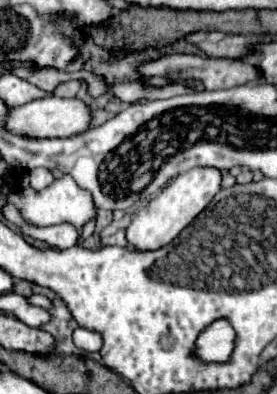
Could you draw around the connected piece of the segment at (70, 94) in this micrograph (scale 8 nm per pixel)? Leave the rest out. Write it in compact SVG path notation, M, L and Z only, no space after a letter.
M72 80L72 82L66 82L66 84L60 84L56 90L54 90L54 96L60 96L60 98L74 98L76 92L80 88L80 80Z

